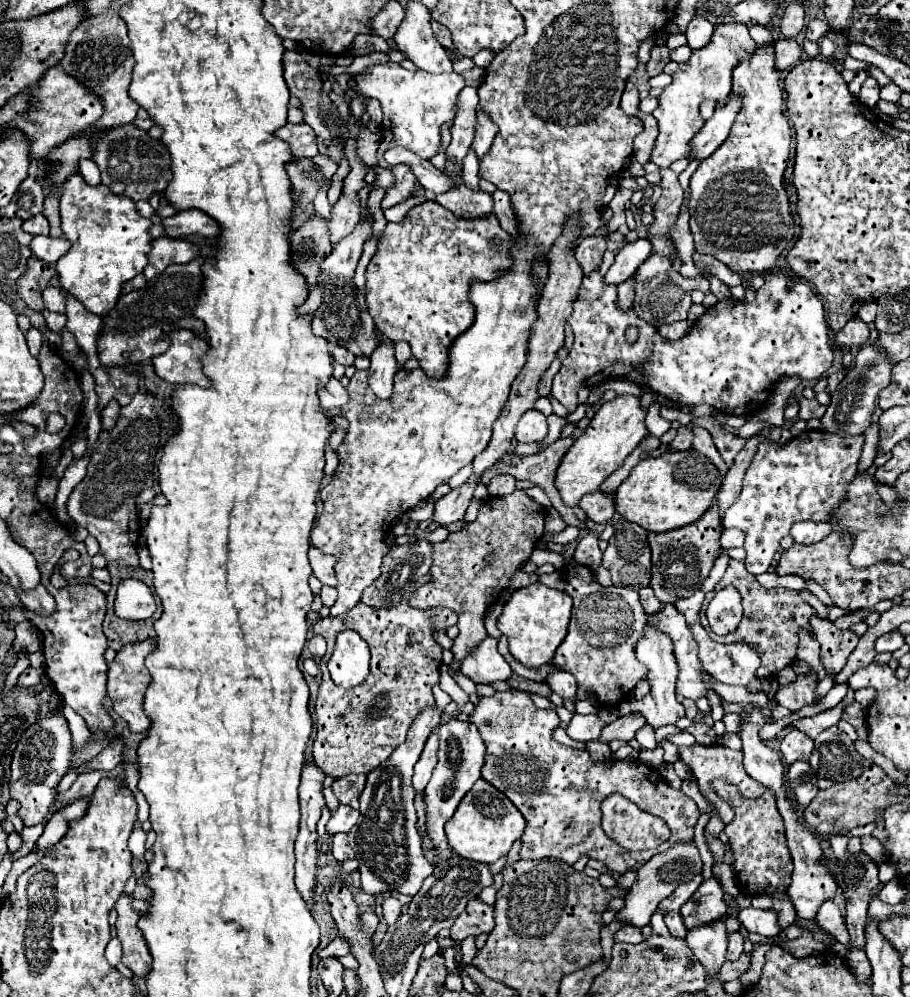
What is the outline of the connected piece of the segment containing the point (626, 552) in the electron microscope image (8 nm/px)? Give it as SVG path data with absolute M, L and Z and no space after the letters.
M626 519L616 521L614 529L616 531L608 541L602 565L610 571L612 583L616 587L640 591L648 587L648 571L652 567L646 531Z

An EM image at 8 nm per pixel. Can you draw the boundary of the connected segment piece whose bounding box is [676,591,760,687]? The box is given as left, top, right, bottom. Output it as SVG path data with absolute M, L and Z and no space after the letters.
M698 591L694 593L692 597L688 599L682 599L682 601L676 601L676 609L680 609L680 613L686 615L686 621L688 621L688 627L698 643L698 659L702 661L704 669L720 683L728 683L728 685L748 685L750 681L756 679L756 669L760 667L760 655L756 653L756 649L744 641L738 641L738 643L730 643L730 645L724 645L724 643L716 643L710 639L708 631L700 625L700 607L702 607L702 601L704 601L704 593Z

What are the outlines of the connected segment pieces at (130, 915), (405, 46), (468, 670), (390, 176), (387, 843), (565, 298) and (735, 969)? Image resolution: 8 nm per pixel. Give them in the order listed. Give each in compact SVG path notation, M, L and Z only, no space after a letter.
M122 893L120 899L116 901L116 911L118 911L116 931L118 931L118 939L124 947L122 963L128 969L132 969L134 975L146 977L146 973L150 969L150 953L146 949L146 941L142 937L142 931L136 927L142 913L138 913L132 907L132 901L134 901L132 893Z
M410 1L406 7L406 17L400 23L394 39L398 49L406 53L406 57L412 59L416 67L428 73L452 71L452 61L434 37L430 27L430 13L426 13L424 5Z
M486 637L472 655L462 661L462 675L470 677L476 685L490 685L496 681L508 681L512 677L510 665L498 653L496 639Z
M376 165L374 171L376 171L376 179L374 179L372 187L382 187L382 189L390 189L390 187L394 187L396 179L394 179L394 173L392 173L390 169L384 169L384 167Z
M422 709L410 727L408 739L400 745L390 761L378 765L378 769L368 773L366 789L360 795L360 819L358 825L348 833L348 845L356 851L360 863L360 887L364 893L376 895L386 891L398 891L404 895L416 895L422 881L432 873L434 865L422 853L420 835L416 831L416 809L414 809L414 787L412 773L414 765L426 745L428 735L438 727L440 711Z
M570 217L566 223L566 229L562 233L562 237L554 243L554 249L550 251L550 261L548 261L548 281L542 287L542 295L538 299L538 325L534 325L532 333L530 333L530 353L528 353L528 361L522 369L522 373L518 375L518 381L514 381L510 397L506 407L502 409L500 417L494 423L494 433L492 439L488 443L488 447L472 461L472 471L476 477L482 477L482 473L492 467L496 461L500 461L510 449L512 449L512 441L514 441L514 429L516 423L520 421L522 413L528 411L530 407L534 407L534 403L538 401L538 381L544 375L544 371L550 367L552 359L556 357L558 349L564 345L564 327L566 327L566 319L570 317L572 309L574 309L574 299L578 297L578 289L582 285L584 273L582 267L578 265L578 261L574 259L574 241L578 237L578 223L576 217Z
M742 953L742 957L738 961L724 961L722 967L718 969L718 973L714 973L714 979L716 981L732 981L732 979L738 979L750 965L750 953Z

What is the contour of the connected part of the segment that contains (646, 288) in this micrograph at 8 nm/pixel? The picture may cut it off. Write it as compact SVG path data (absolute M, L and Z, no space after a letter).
M650 255L644 265L638 267L636 271L636 299L634 299L634 309L638 317L648 321L654 327L660 327L664 323L674 323L680 319L688 319L688 311L692 307L691 292L693 290L710 291L710 283L706 277L696 277L696 279L686 279L678 271L672 269L670 259L662 255Z

